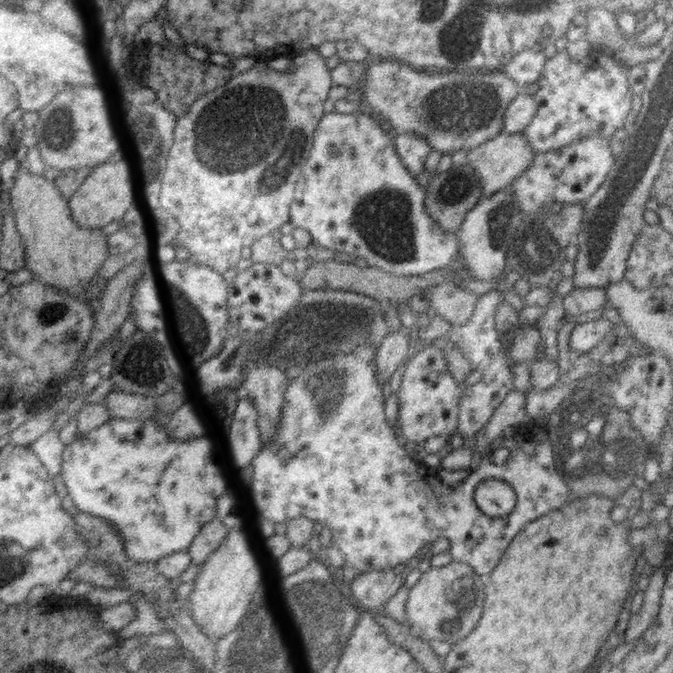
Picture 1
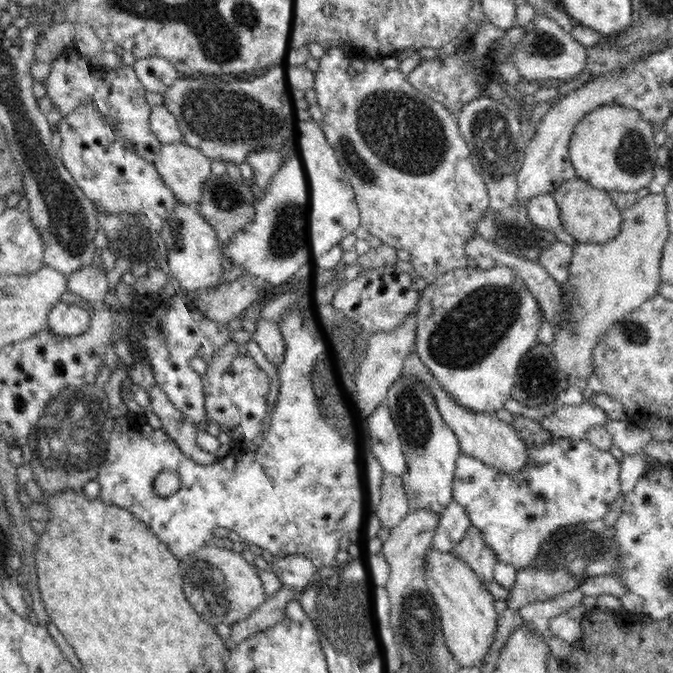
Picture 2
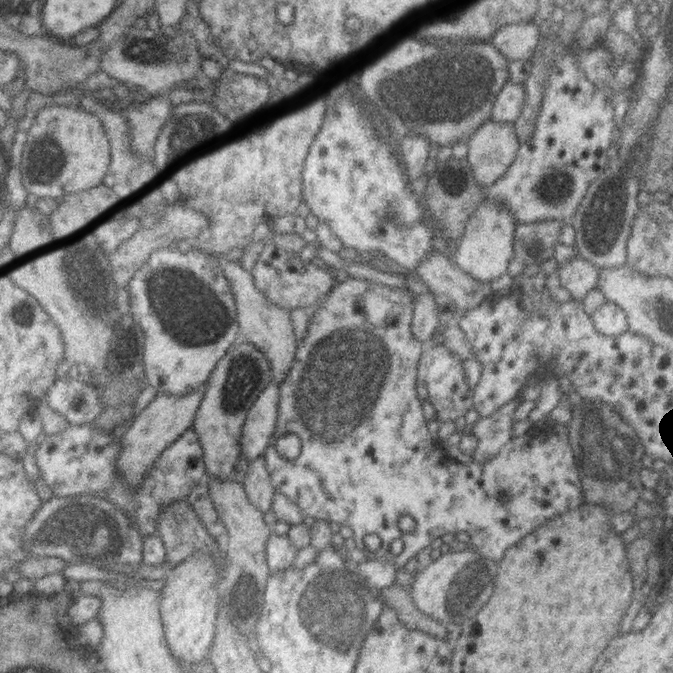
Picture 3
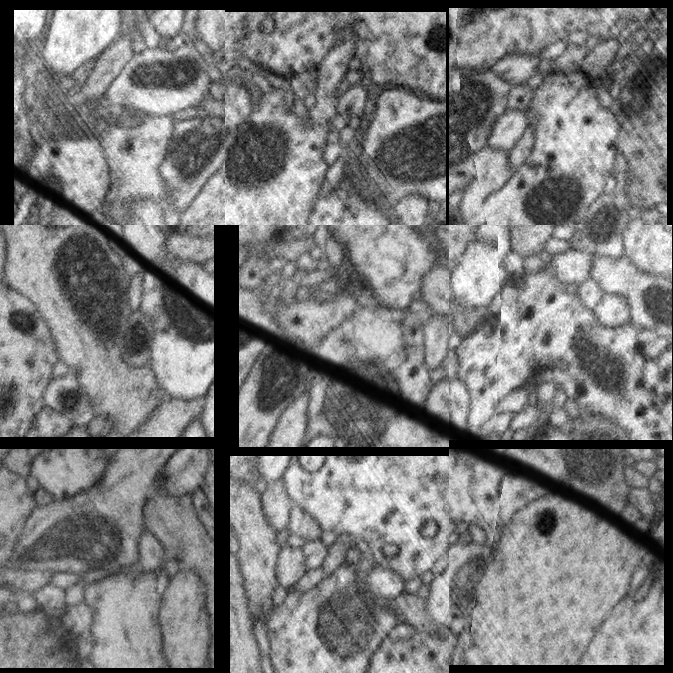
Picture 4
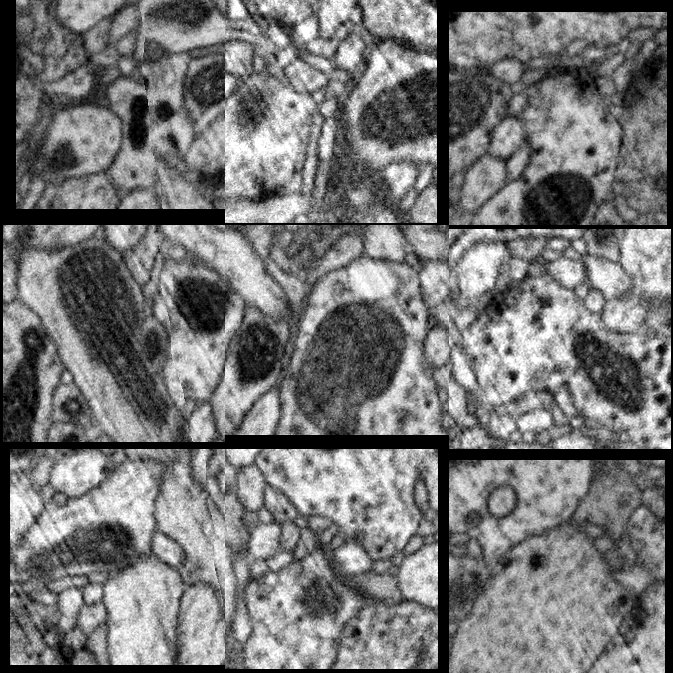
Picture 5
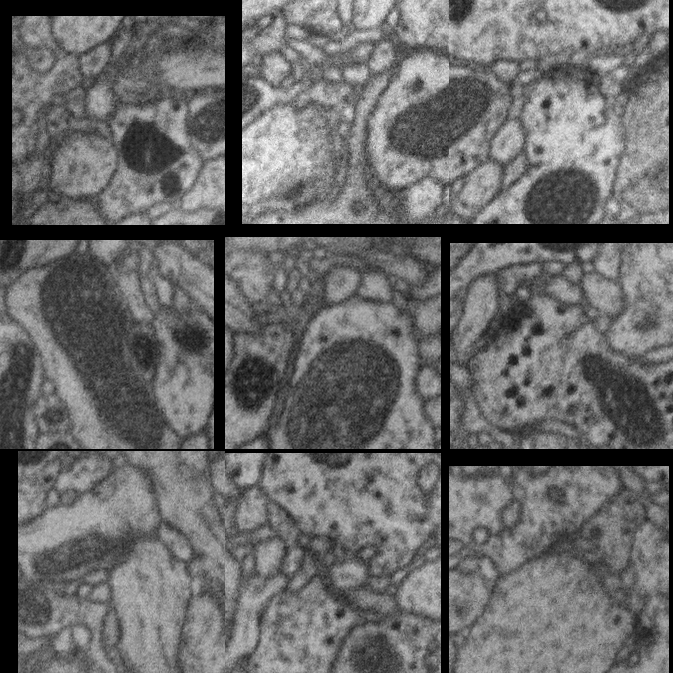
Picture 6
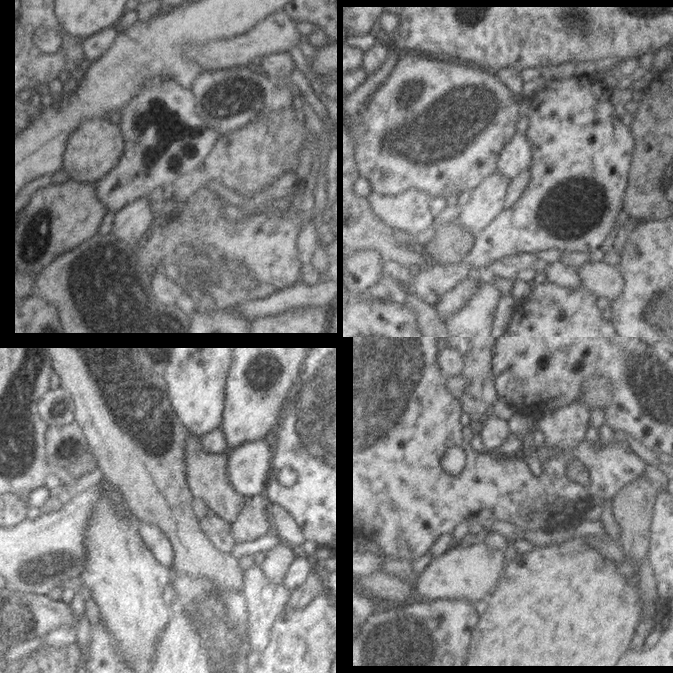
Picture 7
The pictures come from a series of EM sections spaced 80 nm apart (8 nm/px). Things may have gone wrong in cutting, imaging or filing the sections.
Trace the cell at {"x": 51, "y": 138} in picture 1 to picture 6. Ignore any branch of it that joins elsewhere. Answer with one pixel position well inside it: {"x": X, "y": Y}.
{"x": 83, "y": 165}

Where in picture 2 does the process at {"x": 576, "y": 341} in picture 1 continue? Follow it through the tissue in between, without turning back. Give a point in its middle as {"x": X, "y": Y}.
{"x": 66, "y": 320}

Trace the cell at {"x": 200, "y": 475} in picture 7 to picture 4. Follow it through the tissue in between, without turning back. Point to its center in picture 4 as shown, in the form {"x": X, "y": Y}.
{"x": 258, "y": 557}

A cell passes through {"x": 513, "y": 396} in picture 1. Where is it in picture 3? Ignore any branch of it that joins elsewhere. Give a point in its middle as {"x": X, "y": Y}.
{"x": 492, "y": 433}

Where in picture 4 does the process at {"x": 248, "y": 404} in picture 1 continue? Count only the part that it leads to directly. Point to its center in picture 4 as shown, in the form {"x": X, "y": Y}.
{"x": 290, "y": 431}

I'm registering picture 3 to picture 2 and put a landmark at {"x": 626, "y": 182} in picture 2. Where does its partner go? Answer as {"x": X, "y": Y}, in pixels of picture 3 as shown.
{"x": 49, "y": 185}

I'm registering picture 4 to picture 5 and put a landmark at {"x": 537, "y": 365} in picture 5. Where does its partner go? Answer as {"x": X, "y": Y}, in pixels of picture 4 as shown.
{"x": 531, "y": 362}

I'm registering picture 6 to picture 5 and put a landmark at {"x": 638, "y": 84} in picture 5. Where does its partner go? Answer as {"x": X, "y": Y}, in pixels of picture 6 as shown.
{"x": 641, "y": 82}

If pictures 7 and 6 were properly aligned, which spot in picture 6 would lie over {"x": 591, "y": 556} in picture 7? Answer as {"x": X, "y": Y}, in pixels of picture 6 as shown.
{"x": 571, "y": 581}

